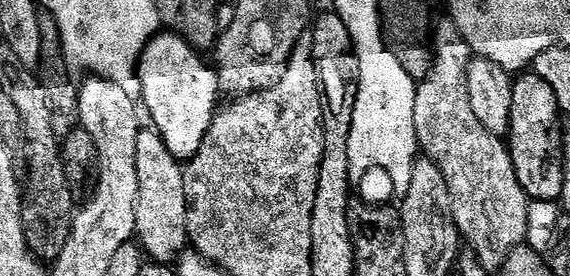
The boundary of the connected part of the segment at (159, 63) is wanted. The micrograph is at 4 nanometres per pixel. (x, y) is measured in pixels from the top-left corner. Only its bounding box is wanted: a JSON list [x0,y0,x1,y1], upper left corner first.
[138,33,219,161]

